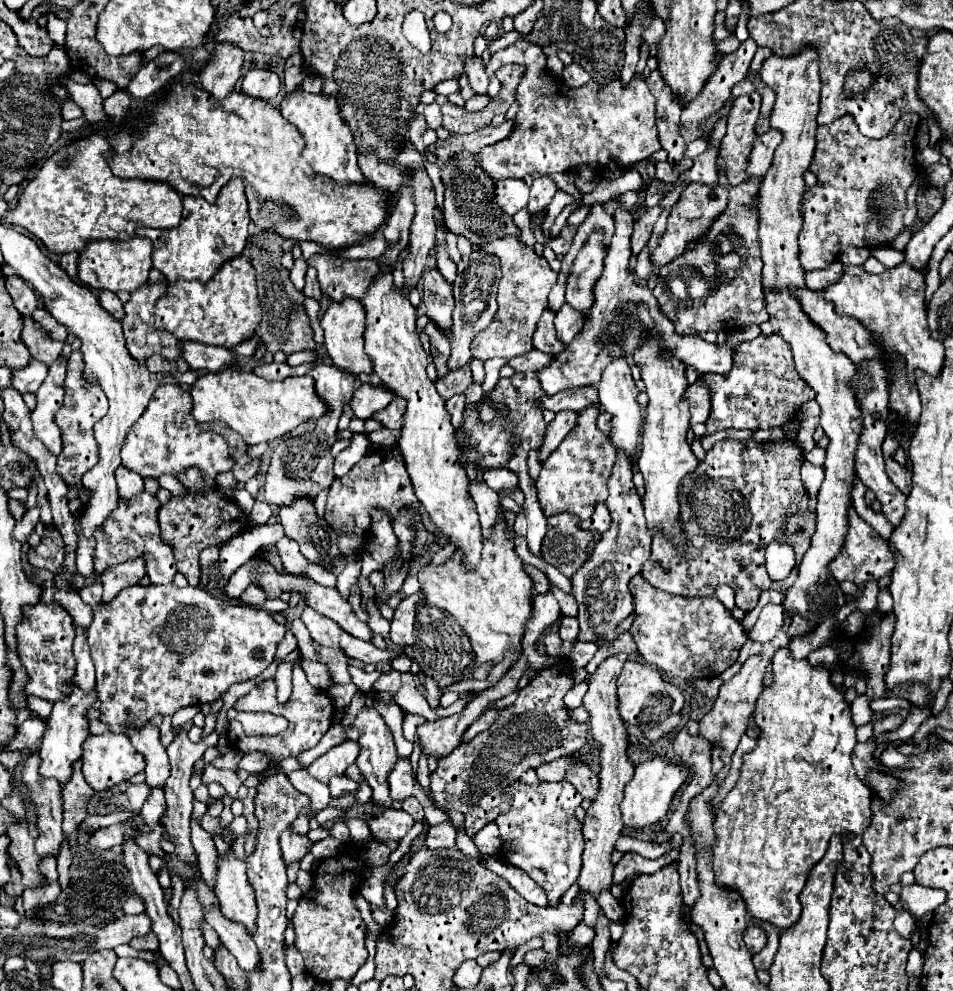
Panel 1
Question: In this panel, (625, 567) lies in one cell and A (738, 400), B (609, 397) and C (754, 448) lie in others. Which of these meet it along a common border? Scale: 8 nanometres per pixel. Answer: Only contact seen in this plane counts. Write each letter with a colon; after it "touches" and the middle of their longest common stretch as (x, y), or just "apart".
A: apart
B: touches (625, 452)
C: touches (650, 554)

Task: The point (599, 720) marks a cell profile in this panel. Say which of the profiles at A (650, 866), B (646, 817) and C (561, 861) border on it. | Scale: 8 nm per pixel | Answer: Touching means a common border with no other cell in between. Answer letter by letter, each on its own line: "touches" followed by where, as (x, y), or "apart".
A: touches (611, 874)
B: touches (623, 797)
C: touches (582, 852)

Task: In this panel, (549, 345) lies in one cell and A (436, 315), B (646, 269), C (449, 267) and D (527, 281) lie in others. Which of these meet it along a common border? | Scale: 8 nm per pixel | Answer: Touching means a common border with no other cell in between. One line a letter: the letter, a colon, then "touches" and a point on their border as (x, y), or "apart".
A: apart
B: apart
C: apart
D: touches (536, 326)

